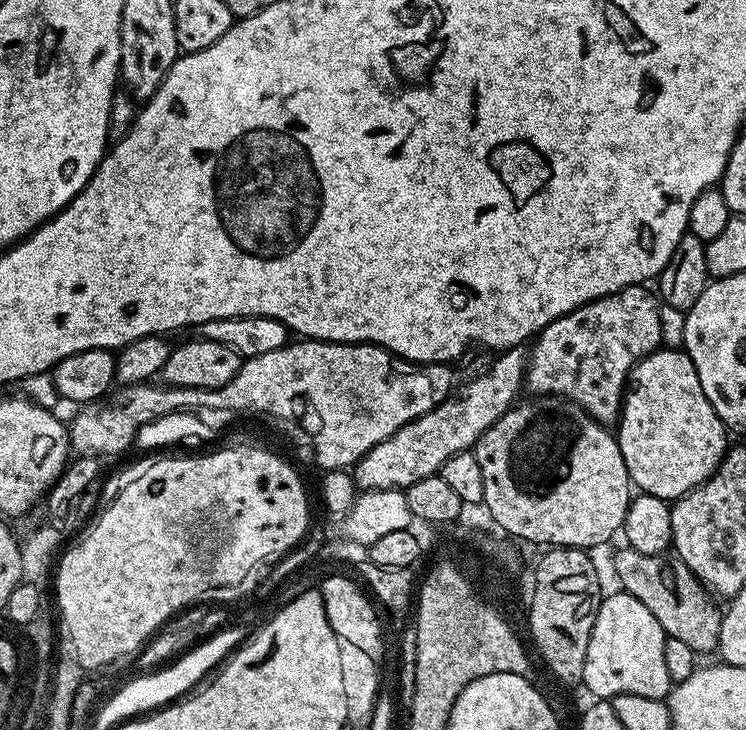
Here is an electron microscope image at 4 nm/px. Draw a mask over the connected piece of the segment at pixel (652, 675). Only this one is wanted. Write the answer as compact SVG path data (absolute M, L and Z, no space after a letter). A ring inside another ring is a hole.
M617 590L613 596L605 595L594 618L590 646L586 646L583 687L588 687L593 692L591 695L596 698L611 698L618 694L642 694L642 698L664 700L674 687L670 674L666 674L665 639L665 625L658 618L654 618L654 614L646 610L646 606L638 602L638 598L623 590Z

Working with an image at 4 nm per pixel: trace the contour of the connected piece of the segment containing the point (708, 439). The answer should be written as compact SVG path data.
M672 346L661 347L640 358L633 366L626 377L626 391L622 396L622 411L618 420L618 439L622 458L626 462L628 479L641 493L669 502L679 500L707 482L716 473L716 467L730 447L729 433L724 427L724 421L706 398L694 362L687 352Z

